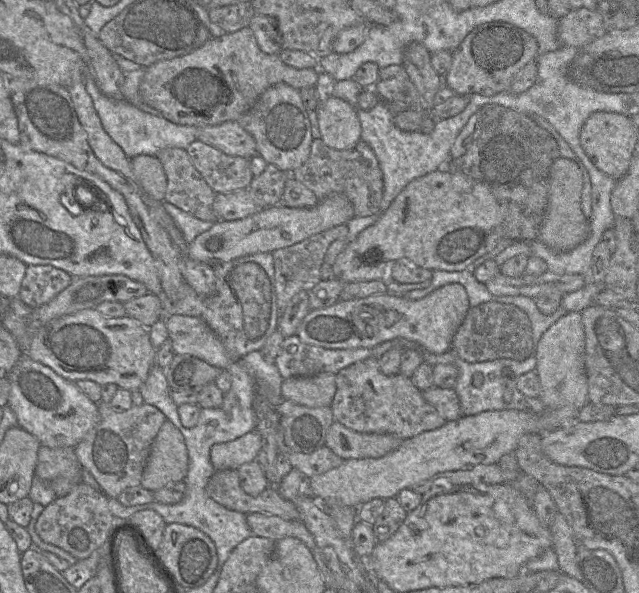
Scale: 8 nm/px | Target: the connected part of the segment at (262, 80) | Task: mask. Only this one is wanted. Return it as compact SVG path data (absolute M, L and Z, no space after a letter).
M247 26L212 37L189 54L161 60L145 68L139 92L146 104L174 124L219 125L238 121L271 86L286 83L297 90L314 87L319 73L319 68L296 69L286 65L279 54L263 52Z

